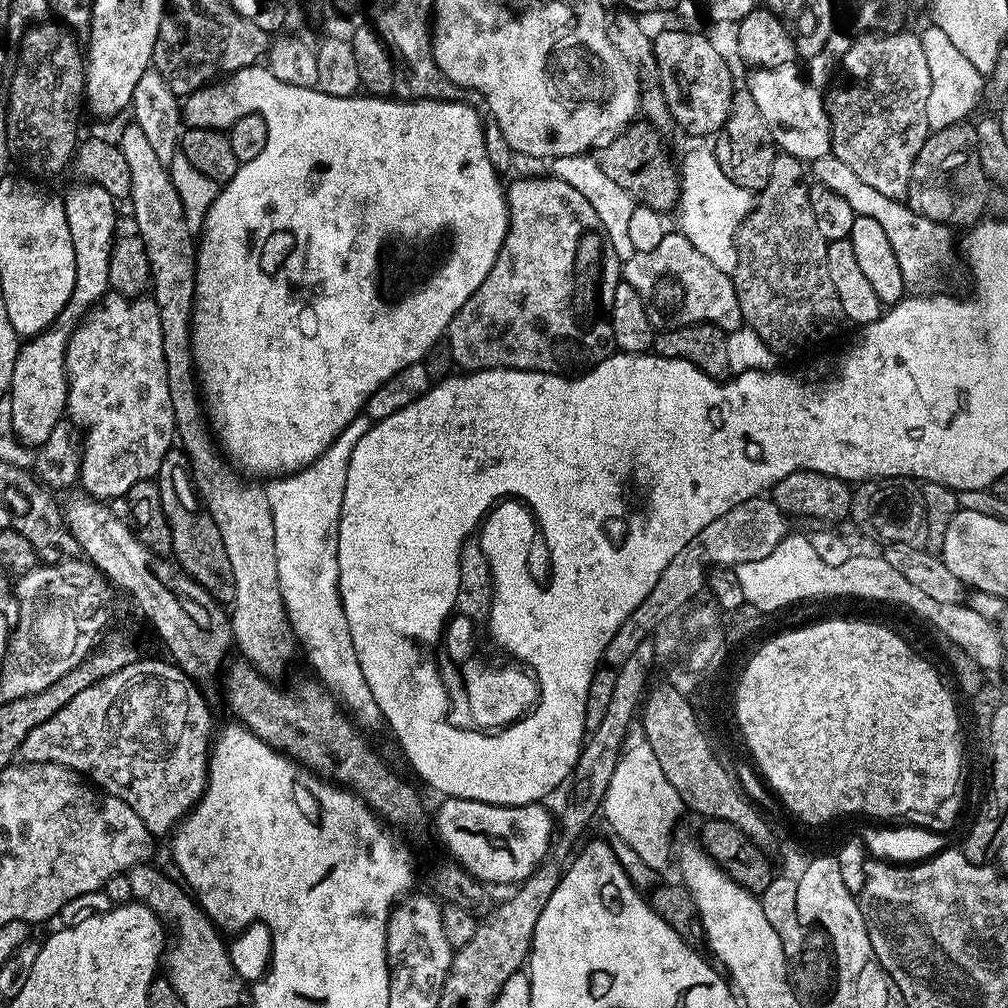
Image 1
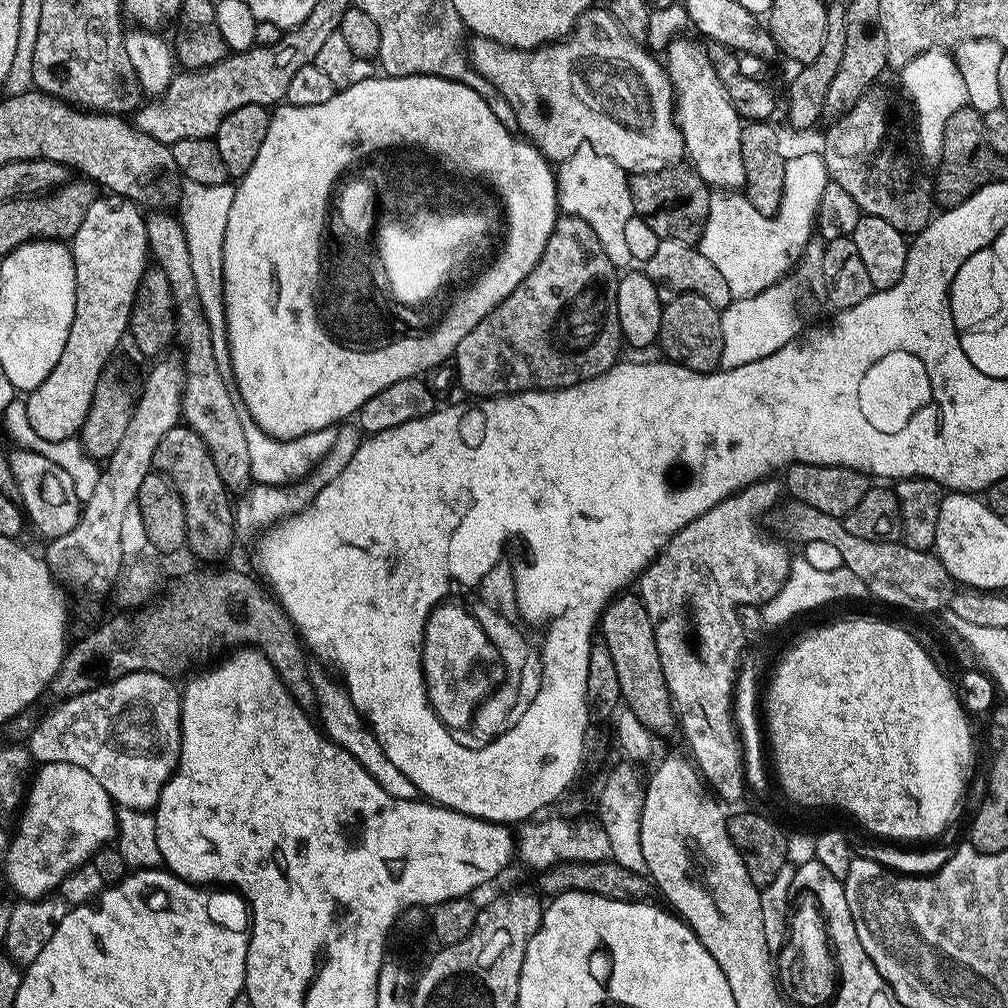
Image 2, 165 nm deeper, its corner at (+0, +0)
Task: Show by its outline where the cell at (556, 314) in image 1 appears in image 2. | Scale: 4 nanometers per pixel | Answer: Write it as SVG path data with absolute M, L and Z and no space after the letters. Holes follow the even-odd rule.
M561 215L552 234L556 238L549 240L544 259L536 265L536 271L520 283L518 295L508 296L489 316L482 318L482 322L478 322L478 326L474 326L474 330L470 330L462 342L458 342L454 353L456 379L459 387L464 387L472 398L569 388L610 371L621 359L622 333L616 305L616 265L610 262L602 242L598 242L582 218Z

